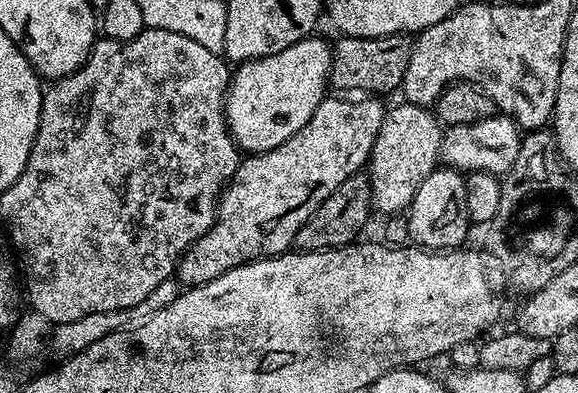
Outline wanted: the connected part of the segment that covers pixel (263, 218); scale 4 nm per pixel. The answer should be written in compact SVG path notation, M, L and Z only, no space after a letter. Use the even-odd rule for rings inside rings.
M332 96L324 97L322 104L317 108L317 112L313 112L309 124L305 124L305 128L301 128L301 132L289 136L289 140L285 140L285 144L281 144L277 148L273 148L264 154L252 154L244 157L242 161L240 161L237 172L231 177L231 181L227 183L223 193L219 195L215 222L195 241L193 245L190 246L186 252L184 252L183 257L179 260L177 278L184 287L190 288L192 286L203 286L209 280L213 280L217 276L229 272L235 266L243 266L247 262L256 262L259 258L271 258L274 254L288 253L288 251L292 249L297 232L301 228L301 224L305 224L305 220L309 220L309 216L317 208L317 204L321 204L321 200L325 200L325 196L329 196L329 192L333 192L333 188L337 188L337 184L341 184L349 176L360 173L360 171L366 167L371 156L373 144L377 140L377 132L381 132L385 106L382 106L382 104L378 102L380 99L375 96L339 96L343 98L331 97Z

